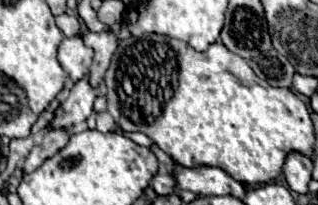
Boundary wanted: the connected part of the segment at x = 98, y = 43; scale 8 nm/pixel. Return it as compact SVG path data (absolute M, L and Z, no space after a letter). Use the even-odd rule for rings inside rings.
M89 31L83 41L87 43L87 47L91 47L95 51L93 57L93 65L91 65L91 73L89 73L89 81L91 85L99 85L103 81L103 75L109 67L109 61L119 45L119 39L111 33L111 31L101 31L101 33L93 33Z

